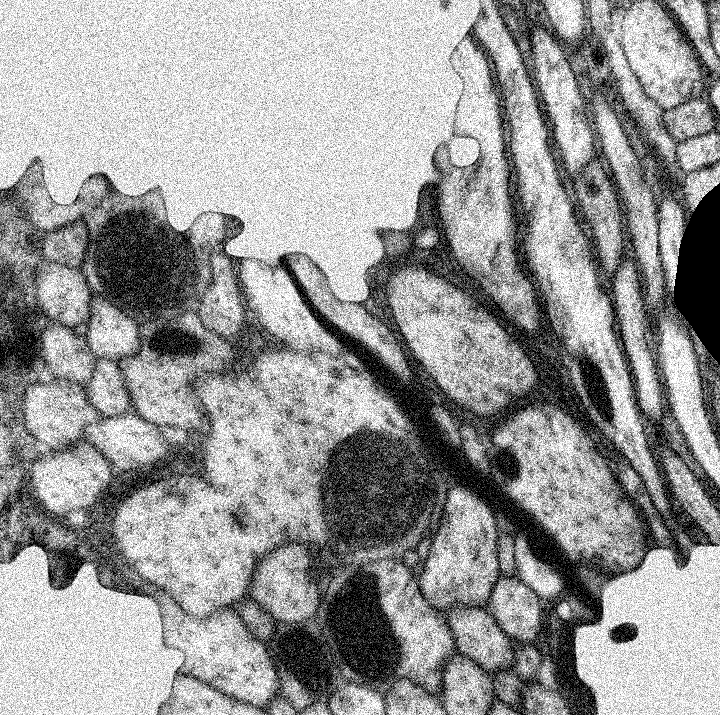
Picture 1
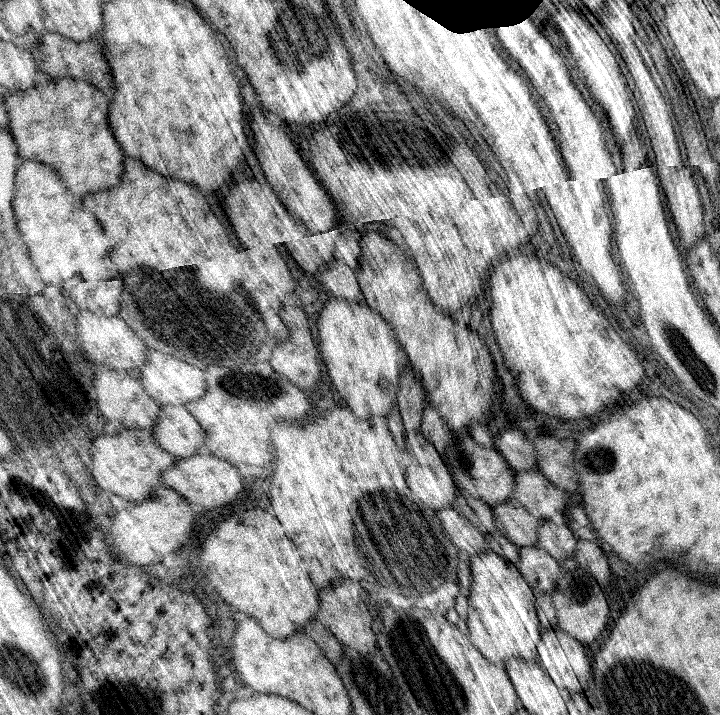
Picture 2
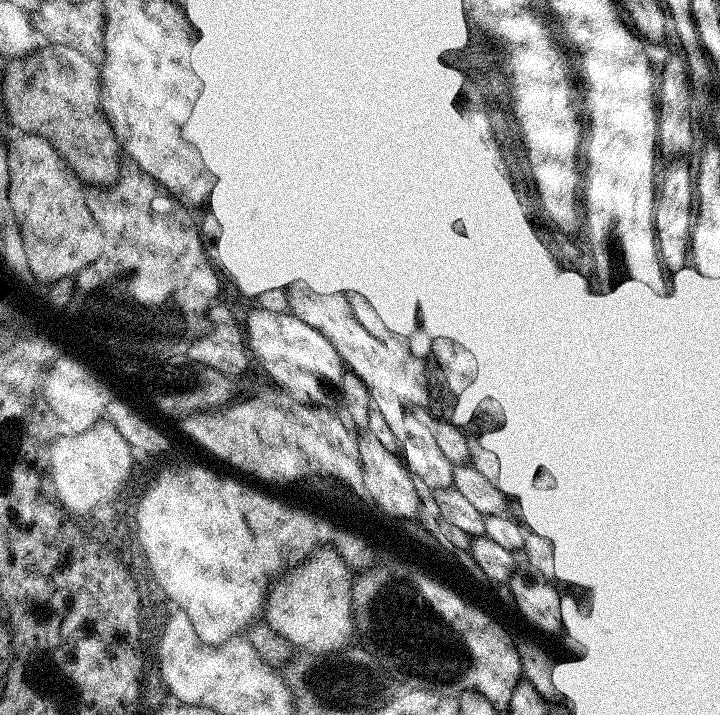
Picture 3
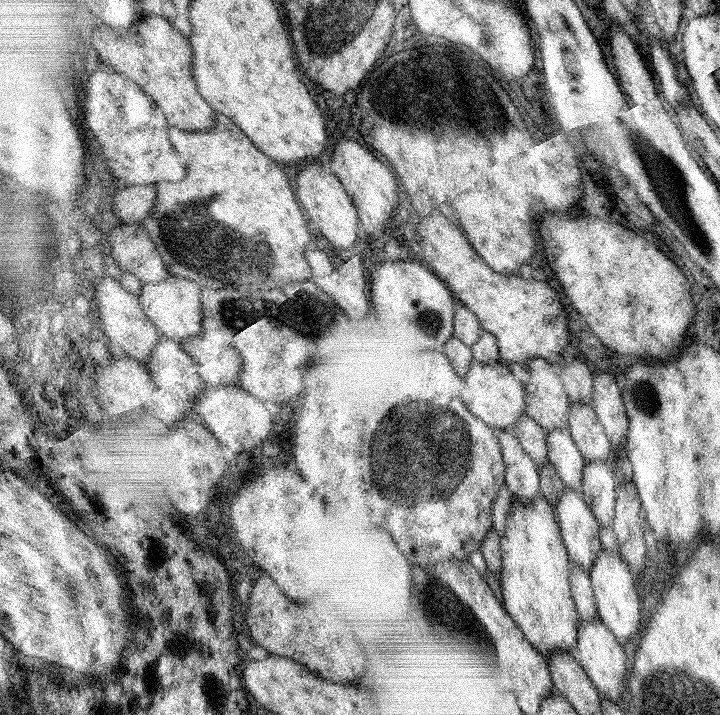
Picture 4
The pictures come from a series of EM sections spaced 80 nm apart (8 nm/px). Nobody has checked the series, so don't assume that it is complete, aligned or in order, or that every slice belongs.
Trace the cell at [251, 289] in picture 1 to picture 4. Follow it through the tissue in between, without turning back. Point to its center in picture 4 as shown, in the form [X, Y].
[412, 306]

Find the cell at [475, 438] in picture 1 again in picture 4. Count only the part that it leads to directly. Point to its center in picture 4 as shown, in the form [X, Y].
[605, 400]

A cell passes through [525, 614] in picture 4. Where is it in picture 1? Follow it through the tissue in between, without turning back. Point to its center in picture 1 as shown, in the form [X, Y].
[460, 565]

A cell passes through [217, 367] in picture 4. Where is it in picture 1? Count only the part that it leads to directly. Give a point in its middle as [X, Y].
[107, 390]

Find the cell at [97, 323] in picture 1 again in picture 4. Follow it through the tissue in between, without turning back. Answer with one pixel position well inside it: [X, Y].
[176, 306]

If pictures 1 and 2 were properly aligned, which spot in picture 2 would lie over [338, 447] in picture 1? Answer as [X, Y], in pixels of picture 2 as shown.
[367, 501]

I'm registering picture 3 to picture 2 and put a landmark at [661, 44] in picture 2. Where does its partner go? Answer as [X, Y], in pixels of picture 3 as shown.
[711, 8]

